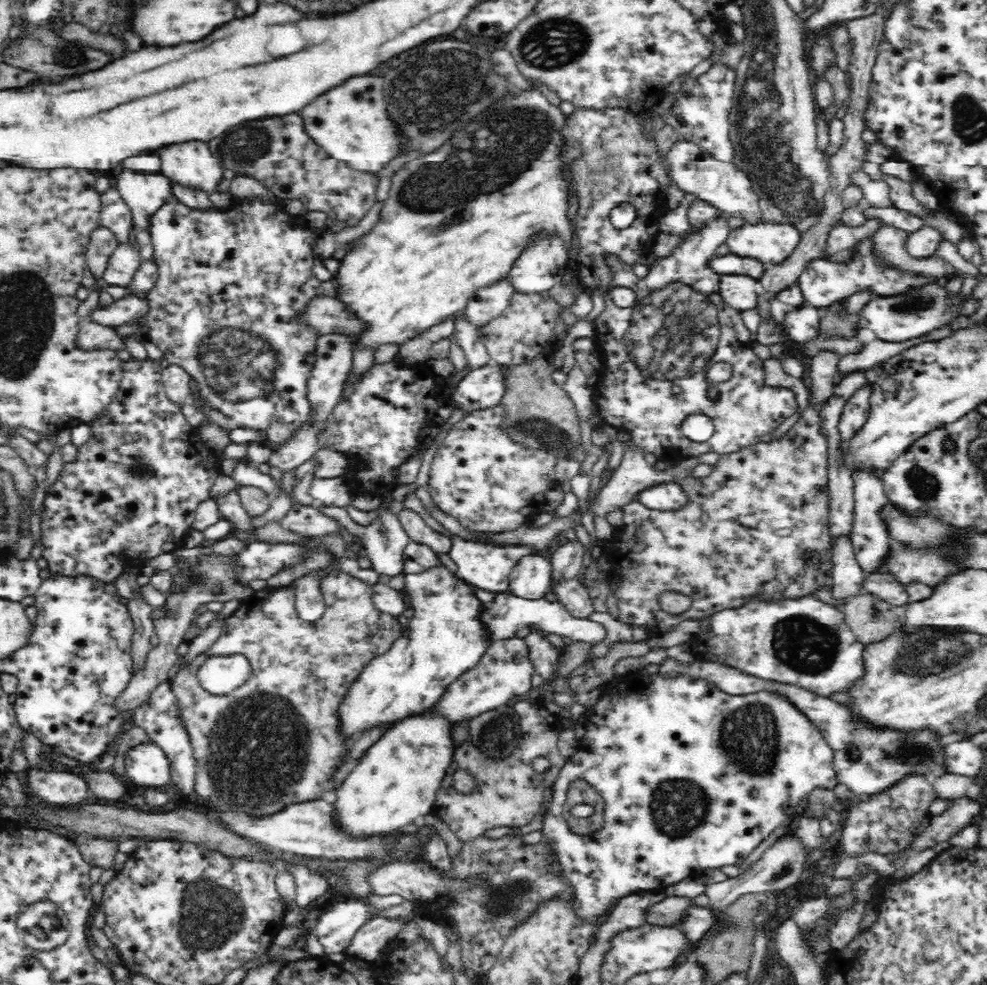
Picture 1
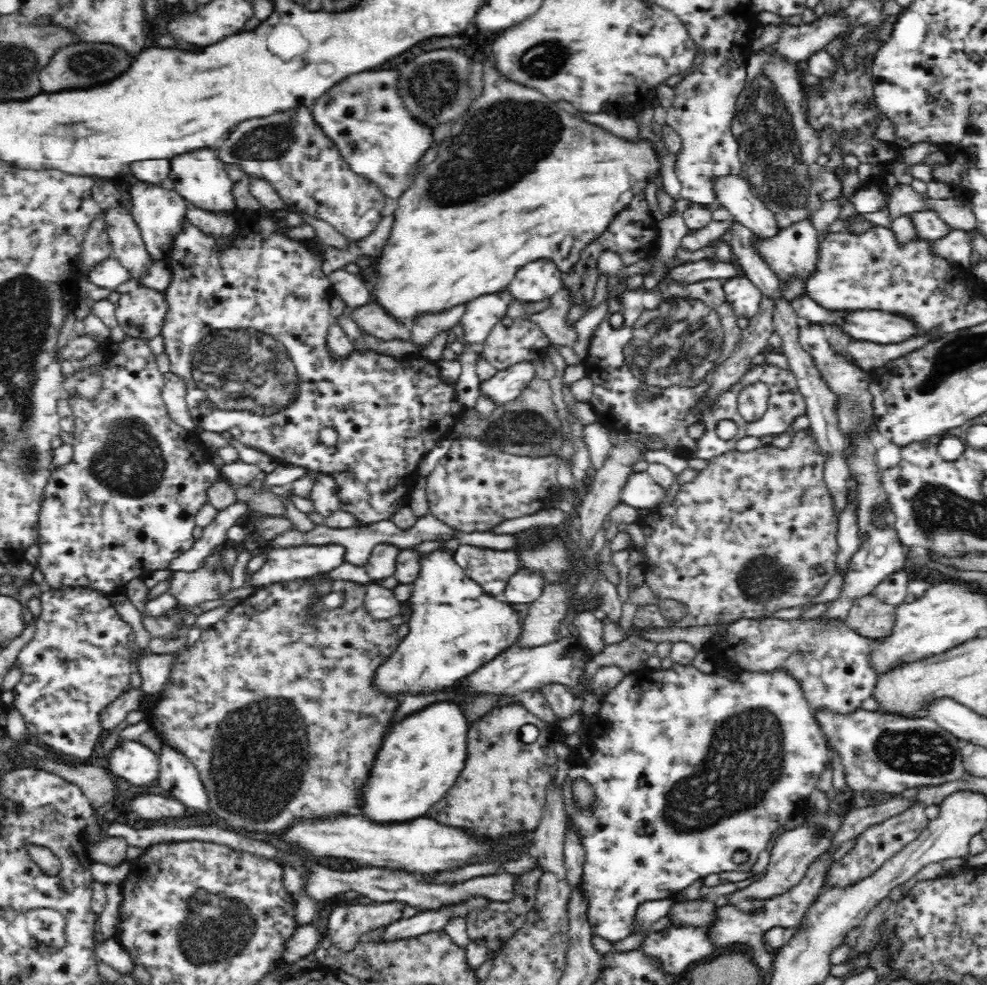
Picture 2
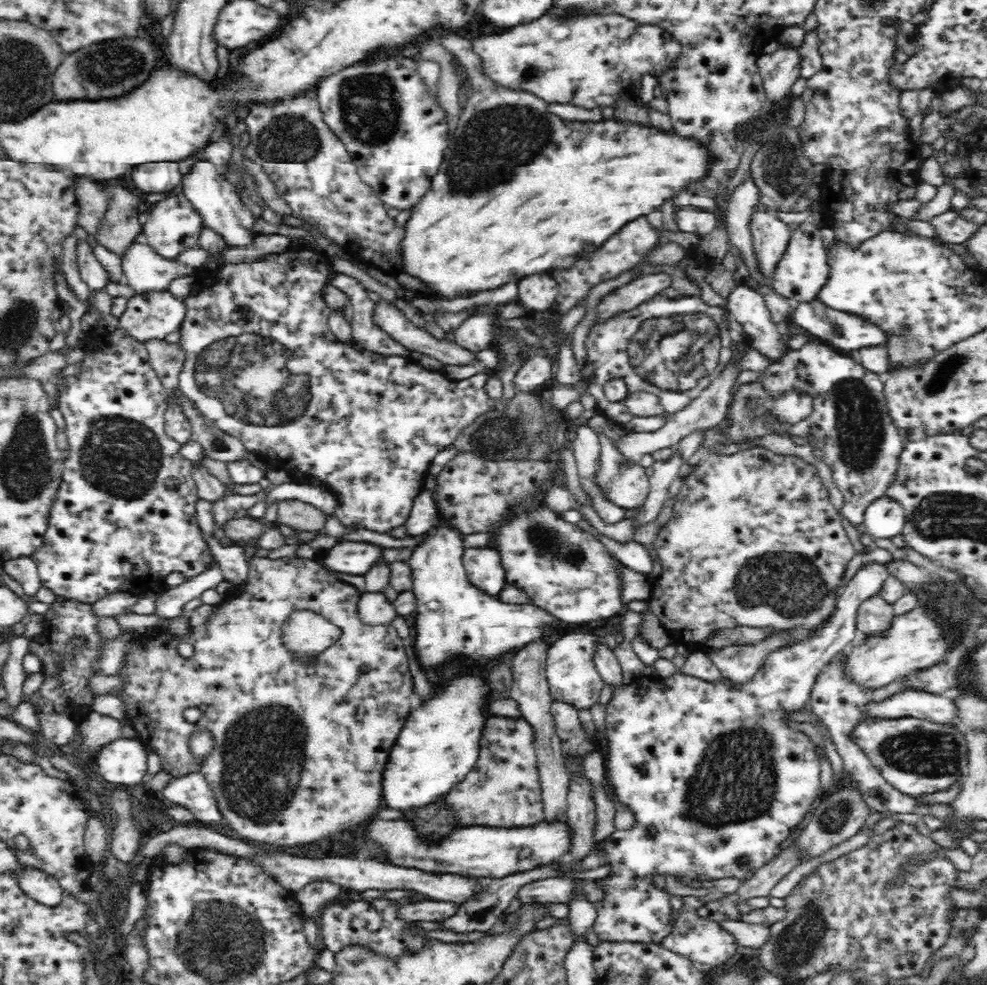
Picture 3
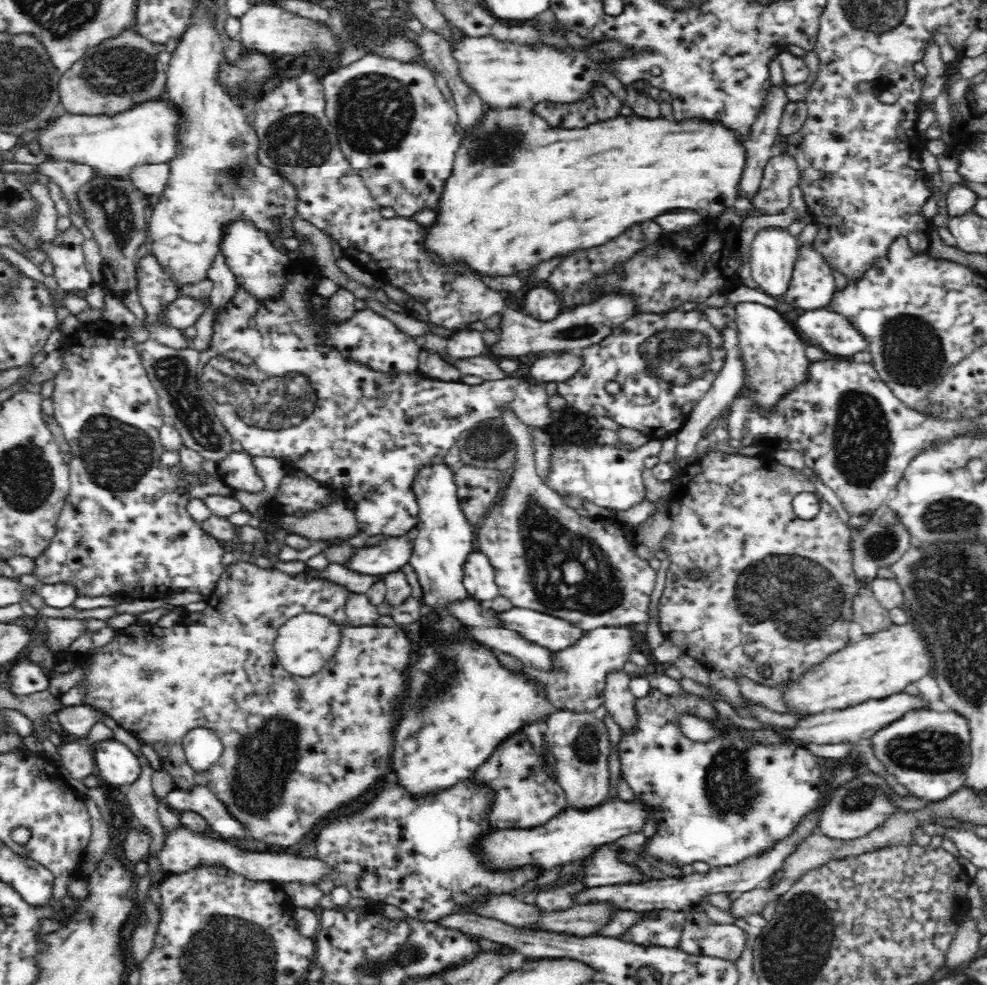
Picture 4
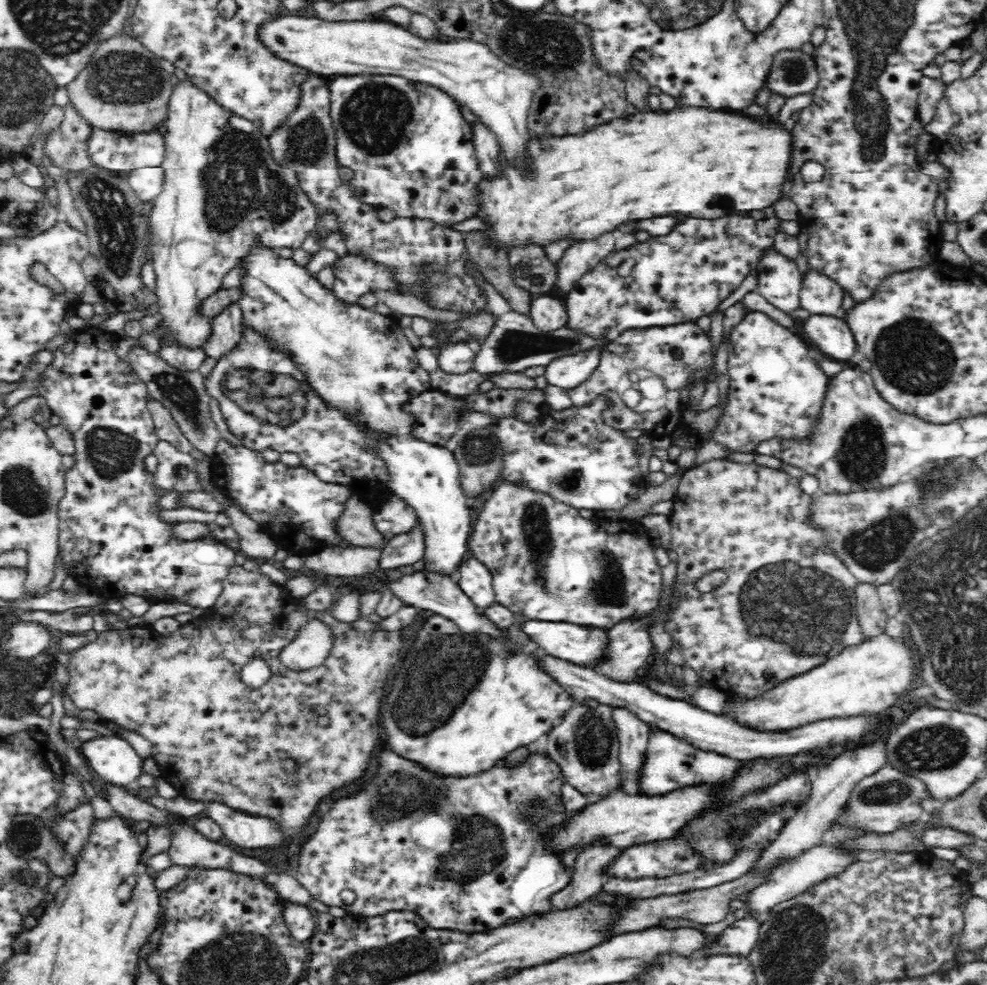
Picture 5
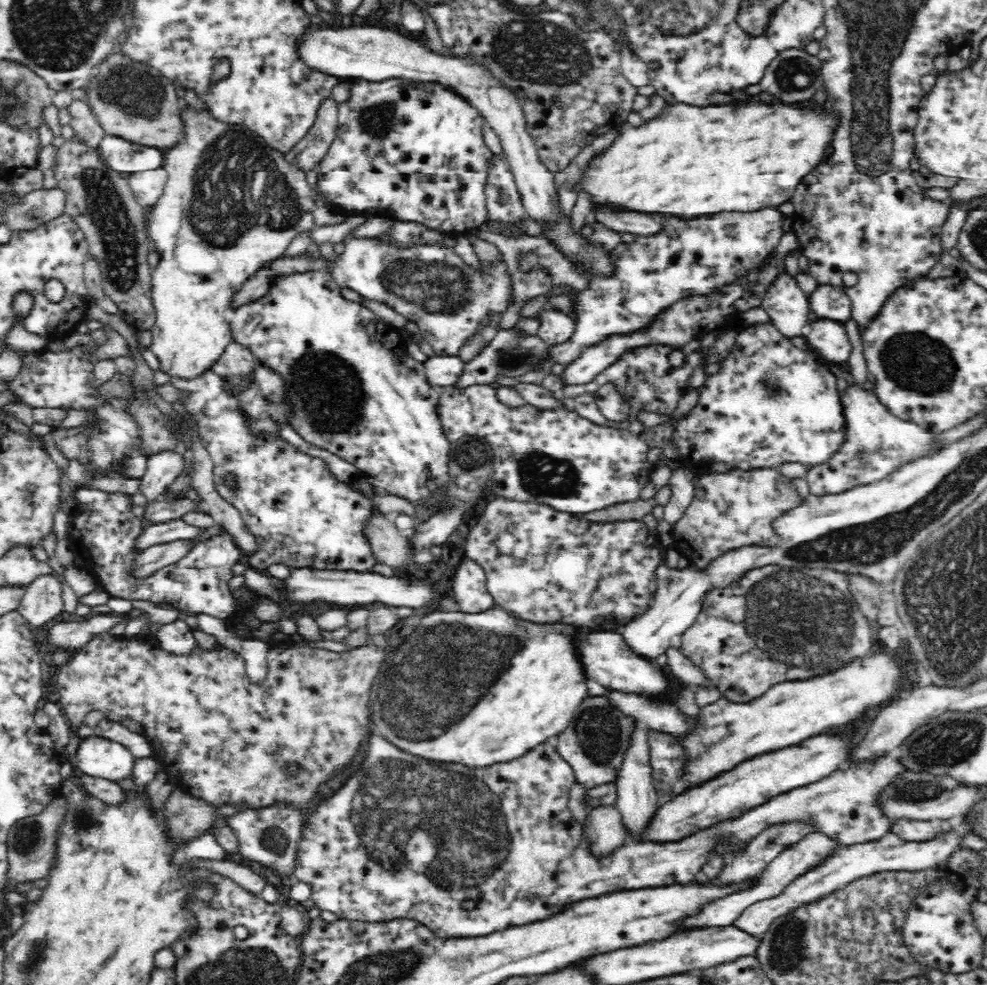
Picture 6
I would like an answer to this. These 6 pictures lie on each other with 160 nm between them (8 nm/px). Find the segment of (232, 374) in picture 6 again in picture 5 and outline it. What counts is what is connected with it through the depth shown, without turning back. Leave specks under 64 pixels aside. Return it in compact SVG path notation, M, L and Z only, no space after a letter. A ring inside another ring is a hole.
M230 301L216 316L211 318L209 333L201 346L208 356L220 358L240 338L243 312L239 301Z

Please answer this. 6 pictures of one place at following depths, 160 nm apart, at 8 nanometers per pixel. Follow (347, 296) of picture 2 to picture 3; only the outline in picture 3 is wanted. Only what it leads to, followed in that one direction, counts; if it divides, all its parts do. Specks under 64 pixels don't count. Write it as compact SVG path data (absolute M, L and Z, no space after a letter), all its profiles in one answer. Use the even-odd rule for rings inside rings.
M337 273L333 274L329 283L346 293L352 303L350 344L360 344L364 349L378 352L383 356L409 356L408 349L398 344L375 325L373 320L374 300L368 298L368 290L361 282L352 276Z

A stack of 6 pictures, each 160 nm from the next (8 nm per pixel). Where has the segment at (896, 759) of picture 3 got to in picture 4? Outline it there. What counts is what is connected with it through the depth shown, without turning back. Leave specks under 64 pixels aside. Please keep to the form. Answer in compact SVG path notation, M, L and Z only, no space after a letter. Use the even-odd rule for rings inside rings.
M924 710L907 713L900 720L884 725L870 737L872 740L872 750L874 756L882 762L885 770L888 771L910 794L918 798L928 798L931 802L944 800L958 789L964 787L966 778L966 767L970 760L969 728L965 718L958 713L935 712L934 710Z

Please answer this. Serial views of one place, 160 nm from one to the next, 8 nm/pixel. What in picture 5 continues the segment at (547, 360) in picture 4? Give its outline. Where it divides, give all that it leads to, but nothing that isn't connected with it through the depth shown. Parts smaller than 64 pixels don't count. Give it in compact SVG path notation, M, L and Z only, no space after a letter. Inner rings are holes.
M600 346L587 351L560 356L546 364L546 384L565 389L578 386L600 362Z

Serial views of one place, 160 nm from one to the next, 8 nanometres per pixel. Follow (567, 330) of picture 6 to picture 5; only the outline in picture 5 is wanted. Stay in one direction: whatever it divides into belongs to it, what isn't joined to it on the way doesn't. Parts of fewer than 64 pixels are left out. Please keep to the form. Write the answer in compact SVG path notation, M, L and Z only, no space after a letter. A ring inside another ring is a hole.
M540 294L532 299L528 315L536 327L543 331L557 329L568 321L566 307L553 294Z

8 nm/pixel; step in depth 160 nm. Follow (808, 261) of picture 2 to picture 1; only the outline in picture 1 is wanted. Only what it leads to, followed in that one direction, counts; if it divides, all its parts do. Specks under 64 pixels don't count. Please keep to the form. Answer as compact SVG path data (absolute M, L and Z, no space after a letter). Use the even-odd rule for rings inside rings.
M760 219L756 224L733 226L725 242L732 254L776 264L795 249L800 237L792 226Z

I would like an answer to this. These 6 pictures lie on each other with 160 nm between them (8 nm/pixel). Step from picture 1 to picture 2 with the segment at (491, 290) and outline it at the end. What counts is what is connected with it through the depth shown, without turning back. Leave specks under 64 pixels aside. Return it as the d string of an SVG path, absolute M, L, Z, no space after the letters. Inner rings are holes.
M506 288L469 300L465 304L465 313L460 322L466 342L480 348L513 299L512 293Z

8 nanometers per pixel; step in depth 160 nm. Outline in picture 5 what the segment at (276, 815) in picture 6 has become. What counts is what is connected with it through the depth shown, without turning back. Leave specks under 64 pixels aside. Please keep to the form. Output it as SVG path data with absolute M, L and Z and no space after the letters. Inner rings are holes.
M214 800L204 801L205 812L208 812L208 818L211 818L222 831L223 836L228 838L230 842L241 848L262 848L262 846L272 846L272 848L280 848L274 844L284 844L283 834L279 831L279 826L273 824L268 818L259 818L259 816L248 816L243 812L234 810L224 803Z

